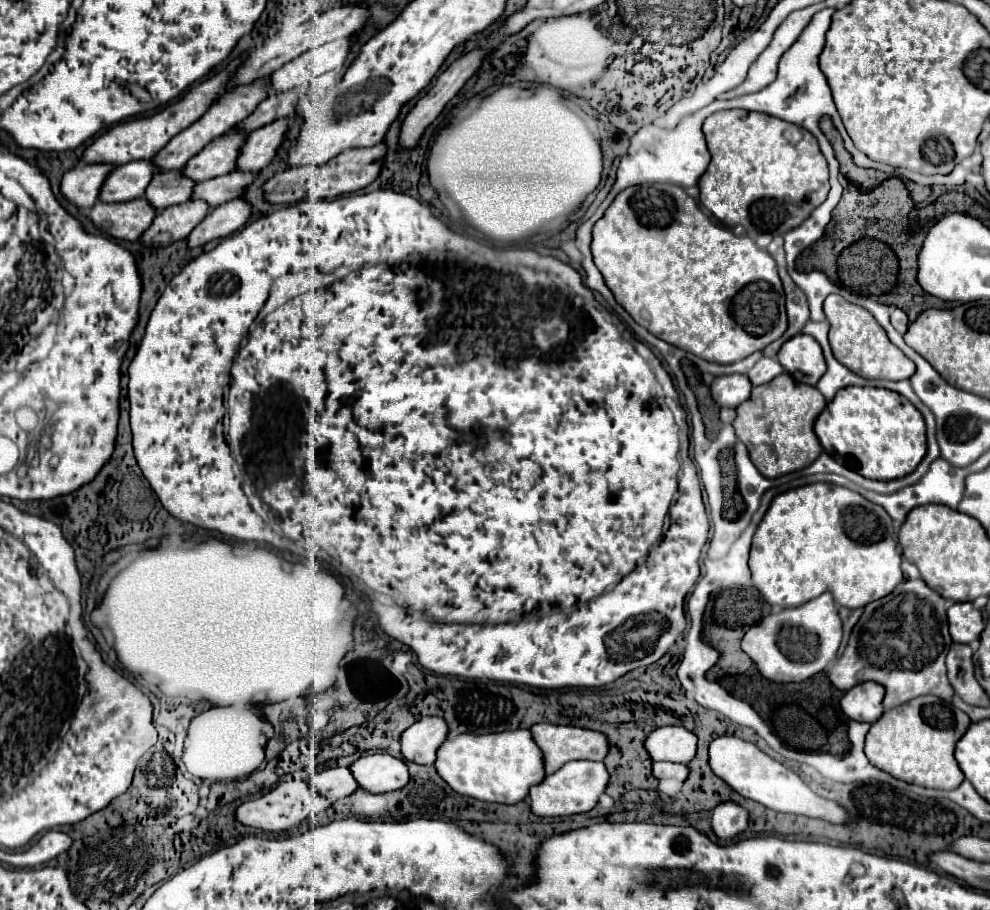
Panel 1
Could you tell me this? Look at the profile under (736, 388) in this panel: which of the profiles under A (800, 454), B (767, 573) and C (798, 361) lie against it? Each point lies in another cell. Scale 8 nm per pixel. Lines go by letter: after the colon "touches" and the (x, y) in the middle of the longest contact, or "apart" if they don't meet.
A: touches (746, 399)
B: apart
C: apart

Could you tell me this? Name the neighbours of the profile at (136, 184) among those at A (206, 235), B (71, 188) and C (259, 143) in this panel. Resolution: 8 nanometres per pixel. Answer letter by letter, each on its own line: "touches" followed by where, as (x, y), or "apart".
A: apart
B: touches (103, 182)
C: apart

